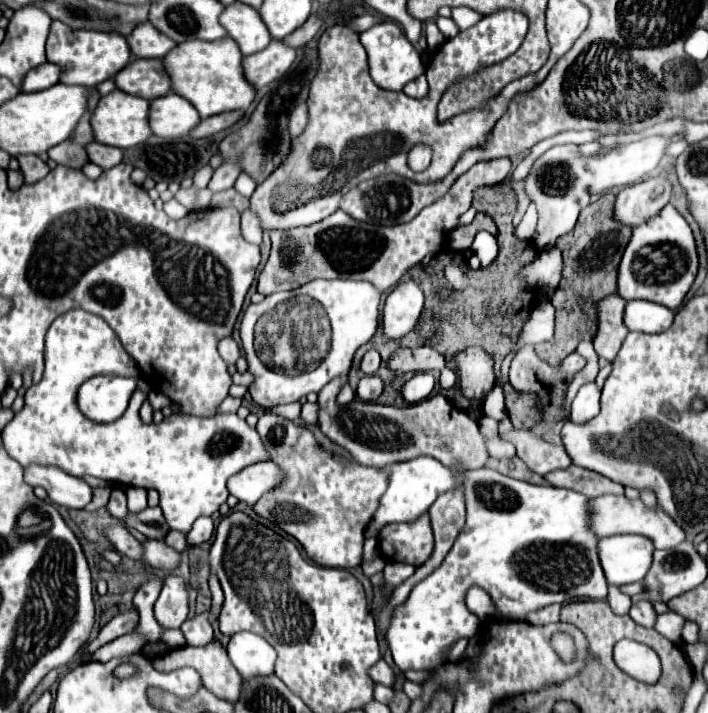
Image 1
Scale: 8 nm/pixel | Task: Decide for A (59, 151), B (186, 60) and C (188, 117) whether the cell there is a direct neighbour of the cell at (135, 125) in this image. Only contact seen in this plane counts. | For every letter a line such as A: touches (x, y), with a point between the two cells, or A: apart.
A: touches (91, 128)
B: apart
C: touches (149, 119)

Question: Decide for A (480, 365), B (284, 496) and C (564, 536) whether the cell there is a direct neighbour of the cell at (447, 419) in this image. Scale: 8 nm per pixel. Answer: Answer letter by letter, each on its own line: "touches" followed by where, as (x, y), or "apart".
A: touches (471, 416)
B: touches (365, 465)
C: touches (475, 468)

